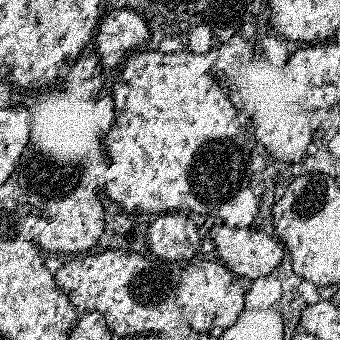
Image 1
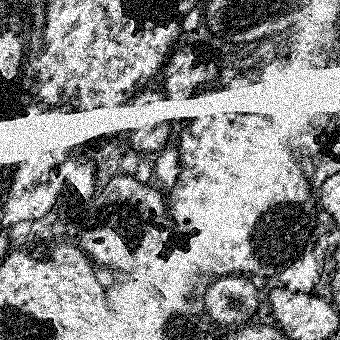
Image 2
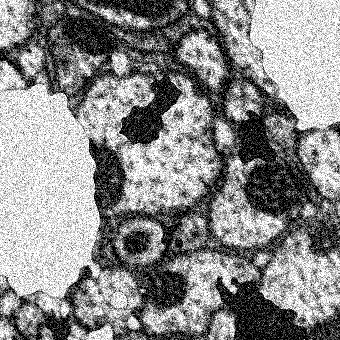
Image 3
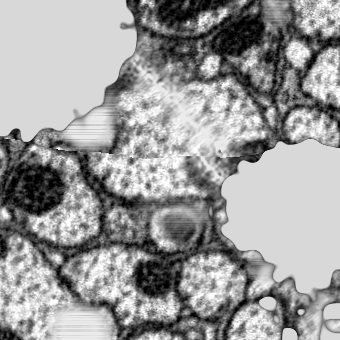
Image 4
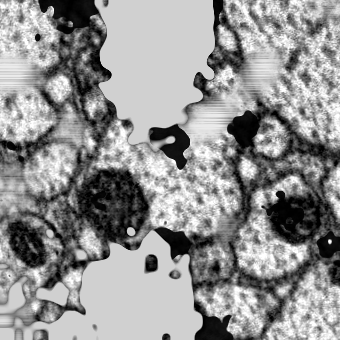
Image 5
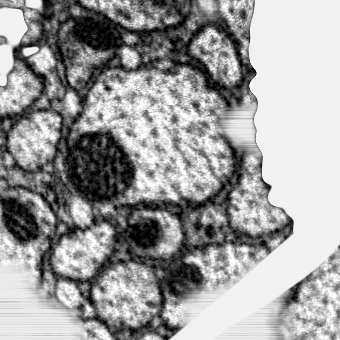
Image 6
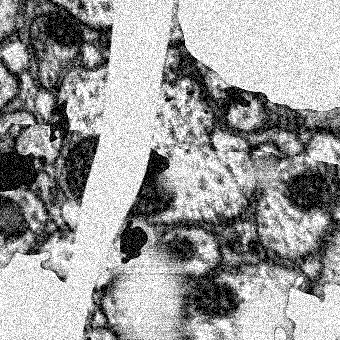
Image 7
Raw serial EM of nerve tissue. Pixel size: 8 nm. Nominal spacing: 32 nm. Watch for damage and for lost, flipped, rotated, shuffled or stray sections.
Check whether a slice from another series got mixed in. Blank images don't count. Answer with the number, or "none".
none

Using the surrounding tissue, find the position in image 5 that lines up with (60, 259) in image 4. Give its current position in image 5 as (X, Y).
(276, 291)

